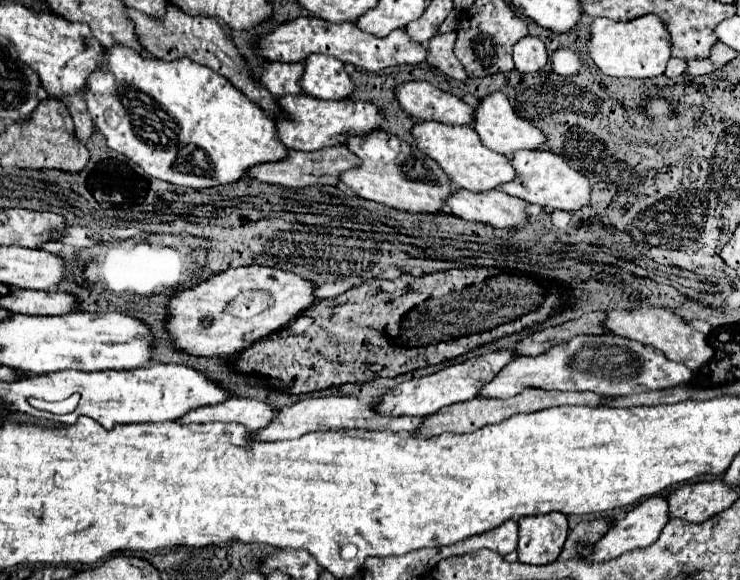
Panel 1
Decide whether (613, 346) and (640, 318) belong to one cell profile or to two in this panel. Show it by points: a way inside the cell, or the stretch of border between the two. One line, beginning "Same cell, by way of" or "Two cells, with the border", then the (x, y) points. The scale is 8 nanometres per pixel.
Two cells, with the border (610, 332), (633, 341), (638, 341), (643, 345), (651, 345), (651, 347), (655, 347), (655, 349), (664, 353), (667, 359), (682, 363), (694, 372)

